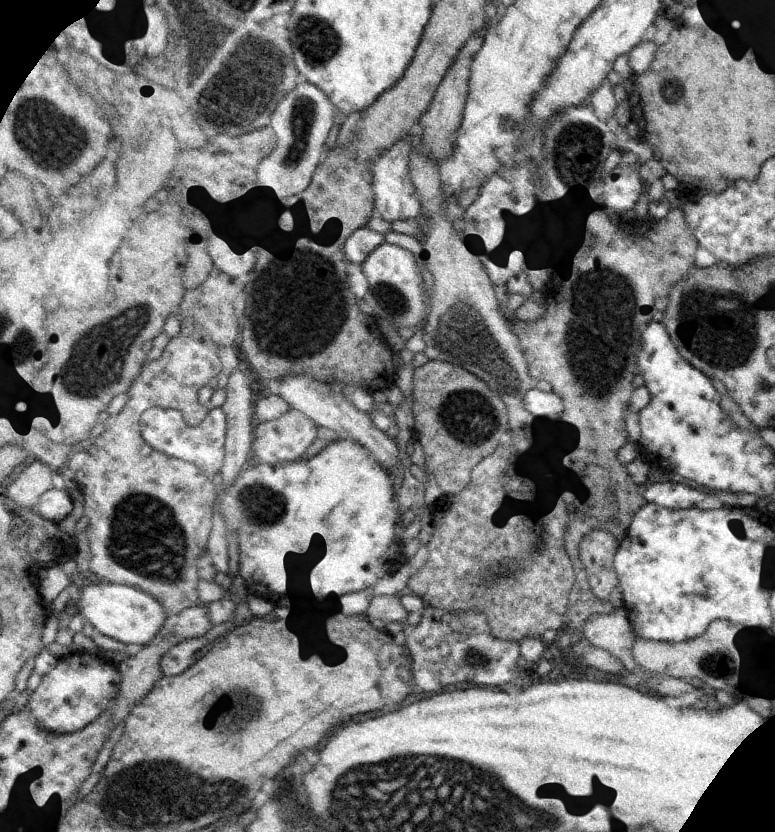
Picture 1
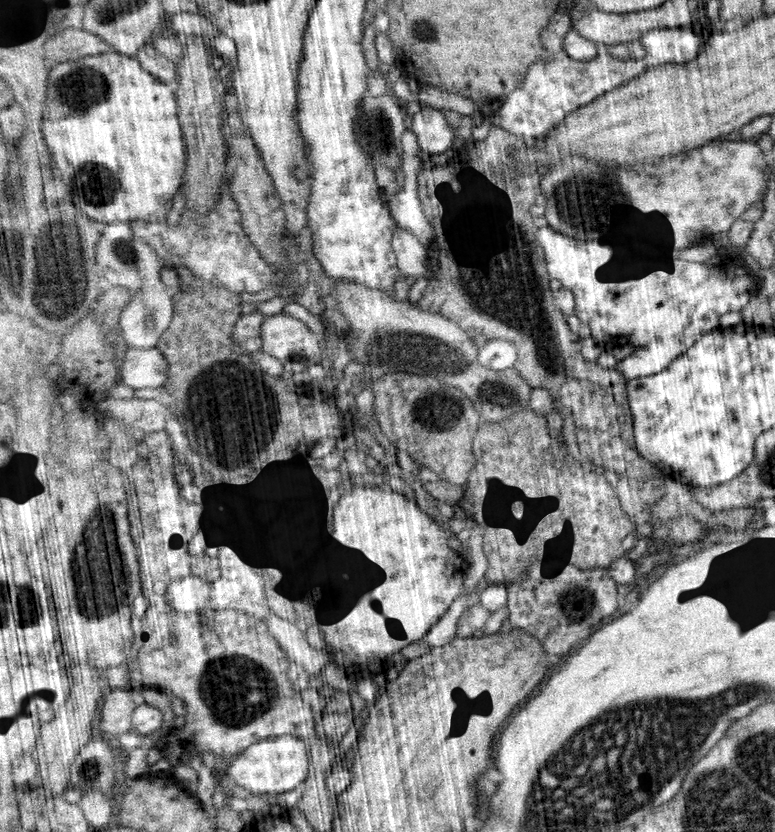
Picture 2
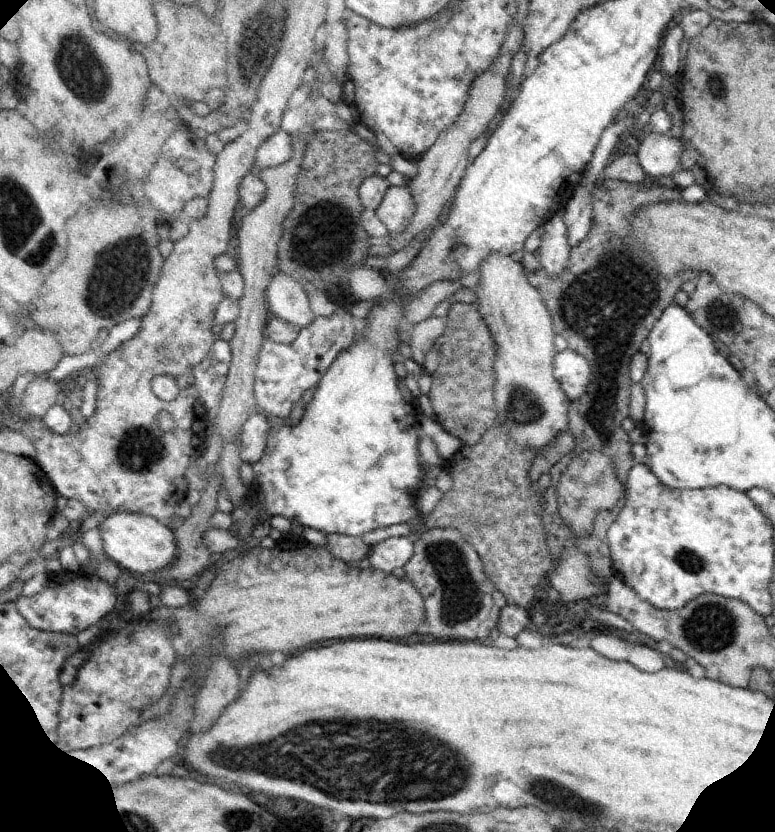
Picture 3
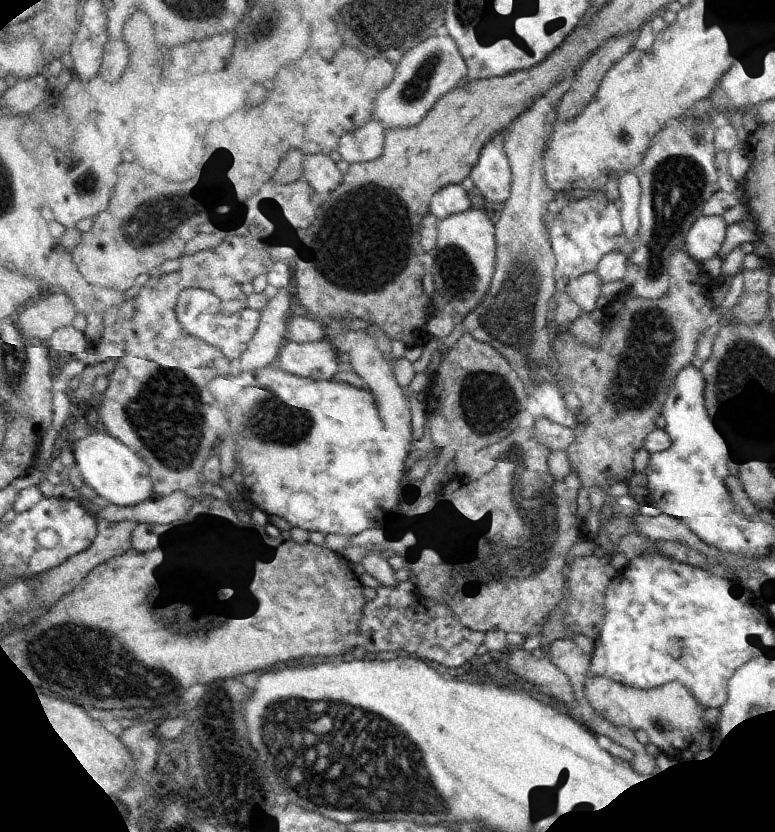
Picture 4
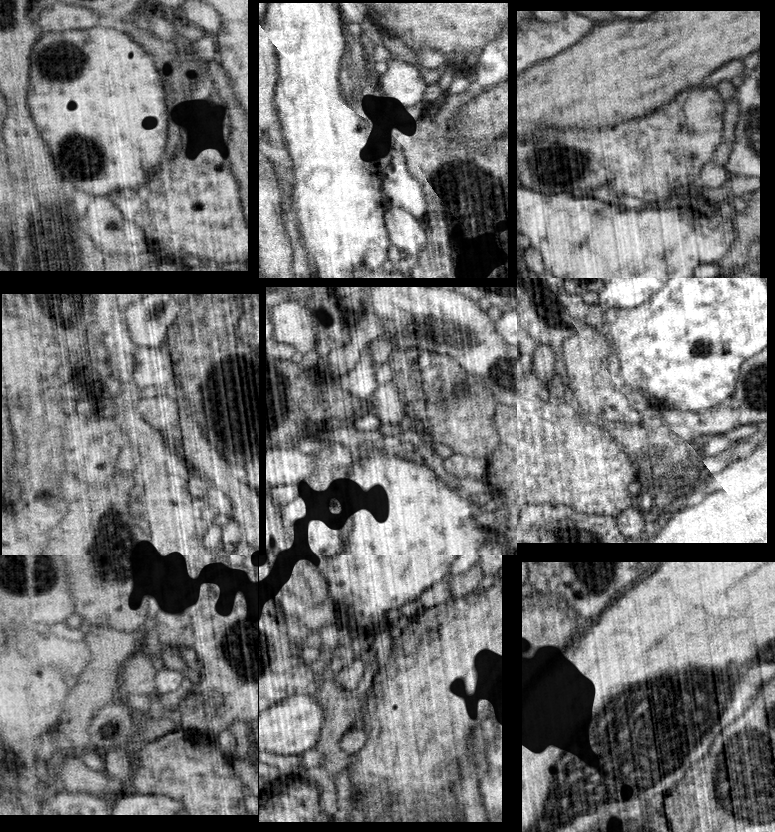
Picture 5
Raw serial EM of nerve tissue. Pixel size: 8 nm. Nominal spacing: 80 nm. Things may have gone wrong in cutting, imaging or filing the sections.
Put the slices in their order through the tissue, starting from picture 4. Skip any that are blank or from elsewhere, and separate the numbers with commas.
4, 1, 2, 5, 3

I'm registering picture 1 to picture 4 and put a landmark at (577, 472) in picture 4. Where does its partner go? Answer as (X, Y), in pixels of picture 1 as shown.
(577, 456)

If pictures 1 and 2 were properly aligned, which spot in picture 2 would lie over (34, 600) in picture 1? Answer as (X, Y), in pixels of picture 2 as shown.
(184, 809)

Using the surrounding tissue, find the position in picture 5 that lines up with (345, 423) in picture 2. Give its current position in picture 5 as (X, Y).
(361, 405)

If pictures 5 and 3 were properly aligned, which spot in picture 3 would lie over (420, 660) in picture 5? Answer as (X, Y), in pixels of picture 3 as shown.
(271, 580)

